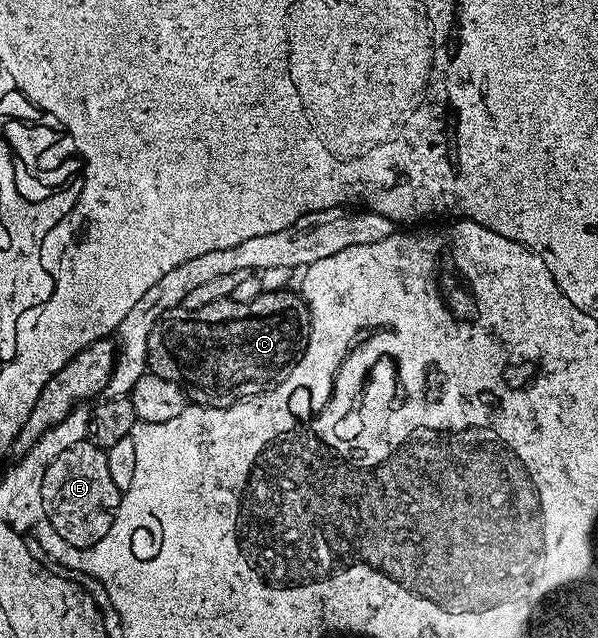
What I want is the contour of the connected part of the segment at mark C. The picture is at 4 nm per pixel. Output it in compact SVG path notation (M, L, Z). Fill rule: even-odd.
M267 289L247 302L227 296L217 298L215 302L205 302L195 310L169 310L148 336L146 364L149 373L183 387L193 405L224 408L243 398L255 398L258 394L275 390L281 384L284 372L289 371L305 350L309 334L310 310L301 293Z

